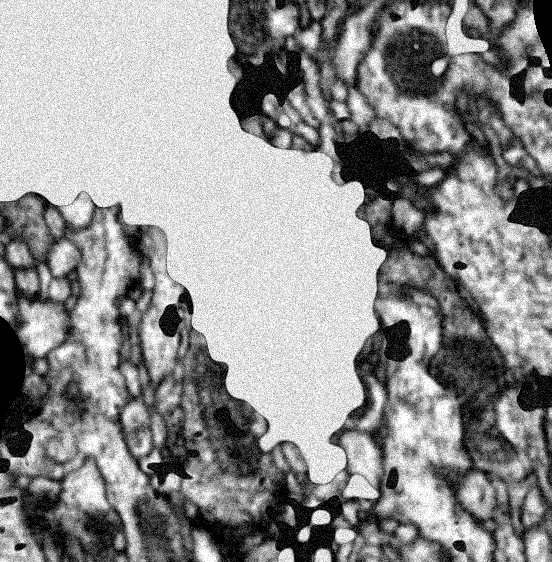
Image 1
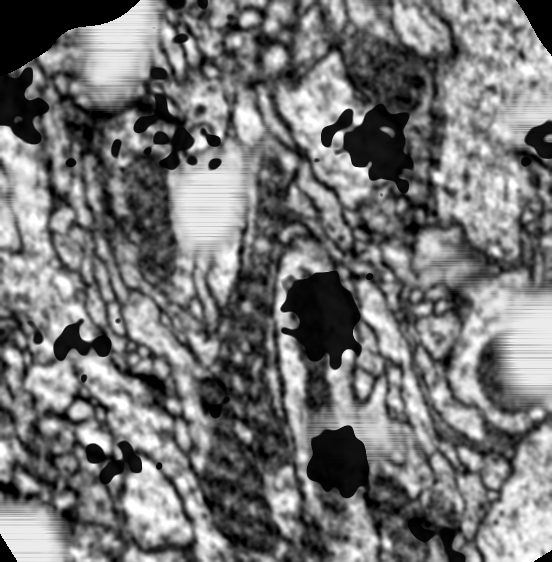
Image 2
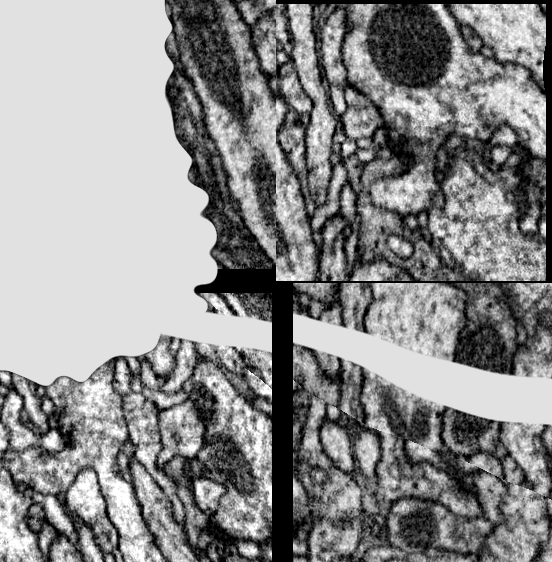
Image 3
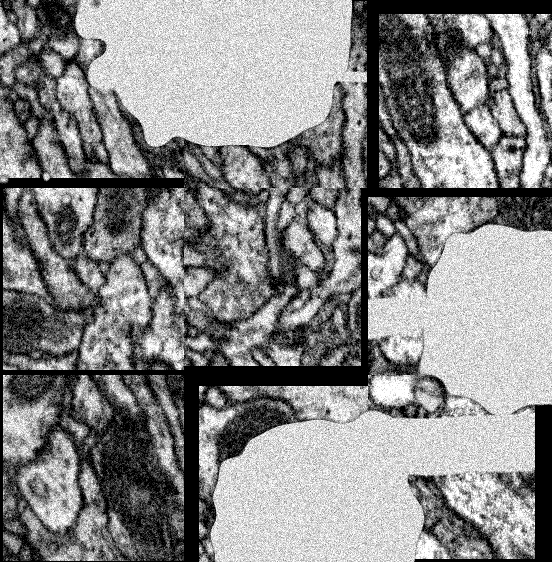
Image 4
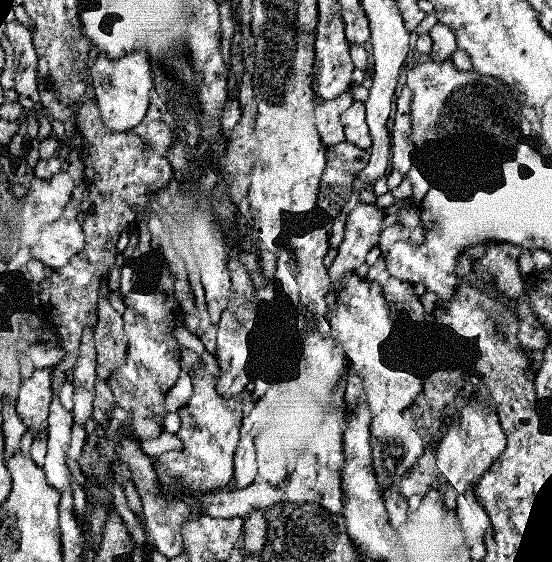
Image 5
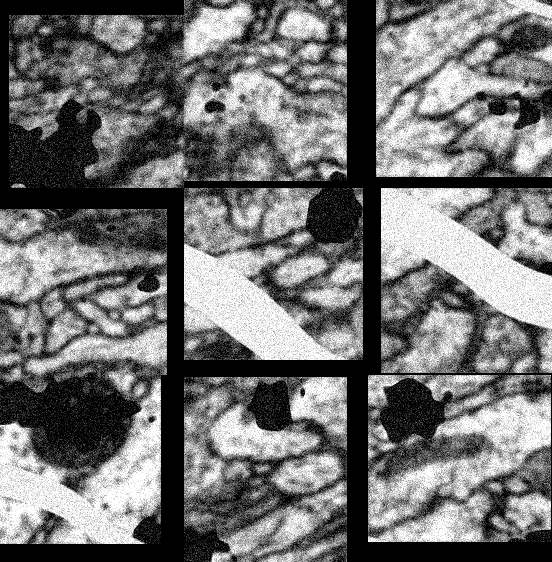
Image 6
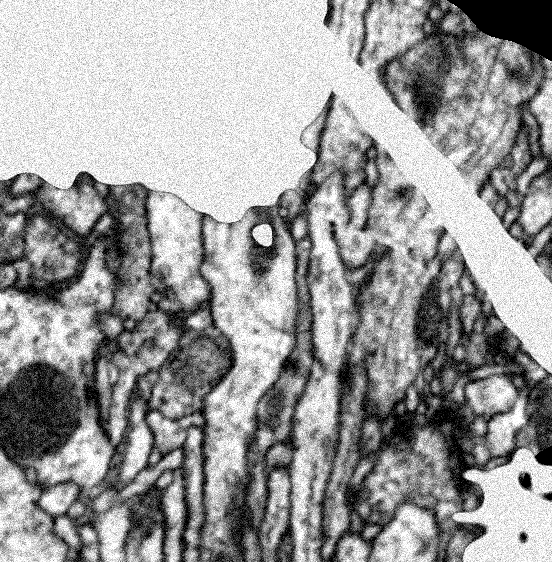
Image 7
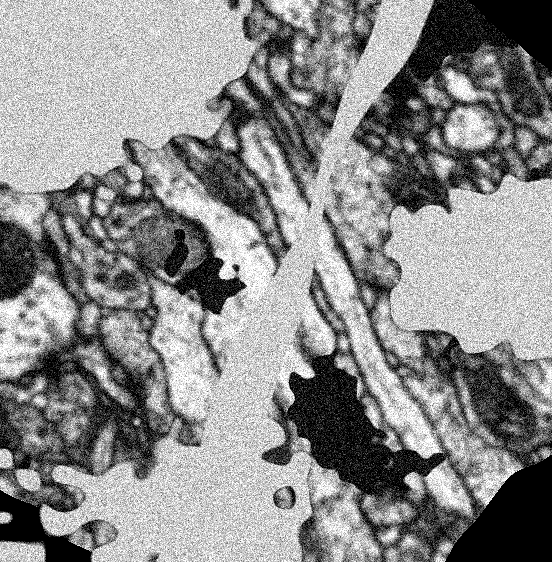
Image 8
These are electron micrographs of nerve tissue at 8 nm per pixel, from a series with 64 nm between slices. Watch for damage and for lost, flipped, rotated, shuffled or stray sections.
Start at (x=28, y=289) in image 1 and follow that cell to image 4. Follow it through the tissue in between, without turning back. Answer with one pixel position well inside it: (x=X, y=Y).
(x=374, y=242)

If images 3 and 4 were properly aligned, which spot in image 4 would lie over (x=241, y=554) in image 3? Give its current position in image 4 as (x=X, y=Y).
(x=220, y=334)

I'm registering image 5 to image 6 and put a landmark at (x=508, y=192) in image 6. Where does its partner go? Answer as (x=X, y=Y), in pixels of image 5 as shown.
(x=380, y=262)

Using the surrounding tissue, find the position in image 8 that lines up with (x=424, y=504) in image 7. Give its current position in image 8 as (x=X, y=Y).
(x=327, y=33)

